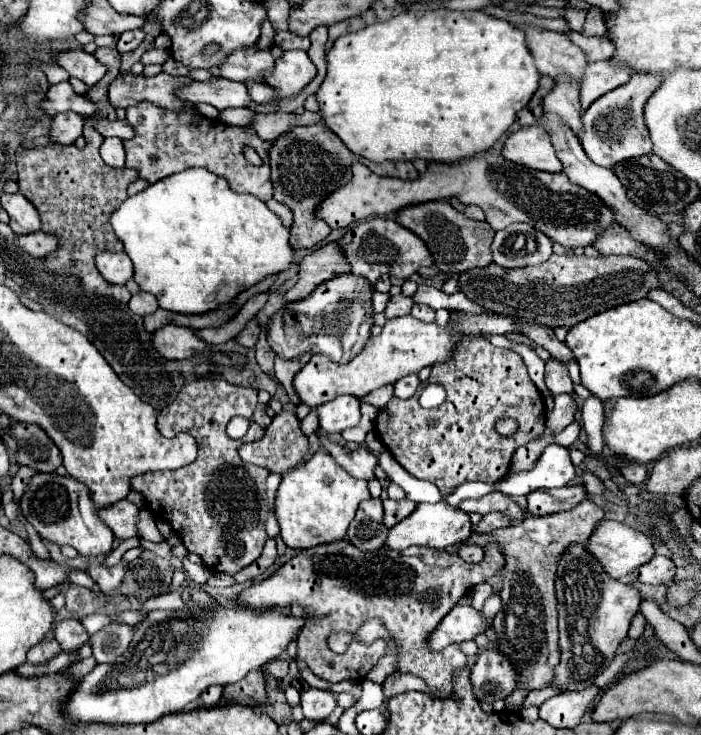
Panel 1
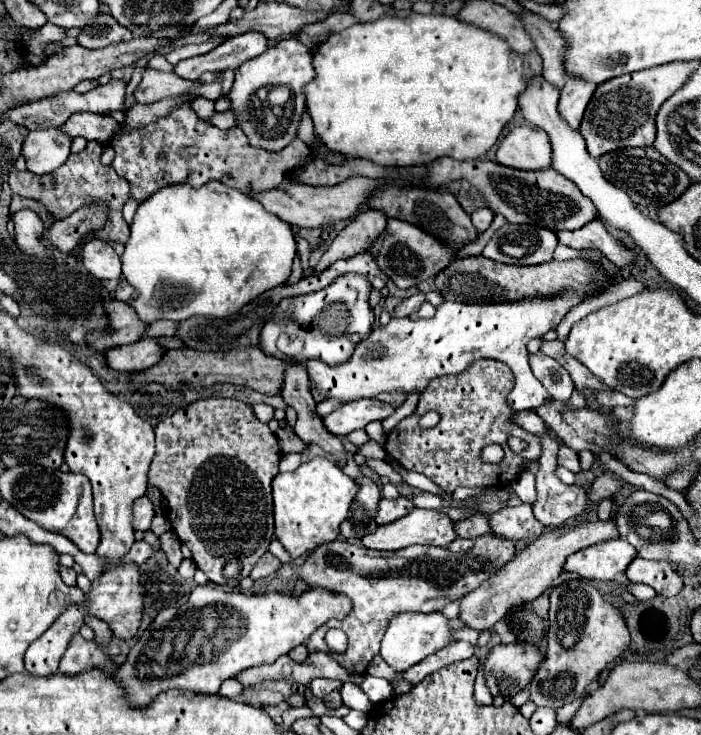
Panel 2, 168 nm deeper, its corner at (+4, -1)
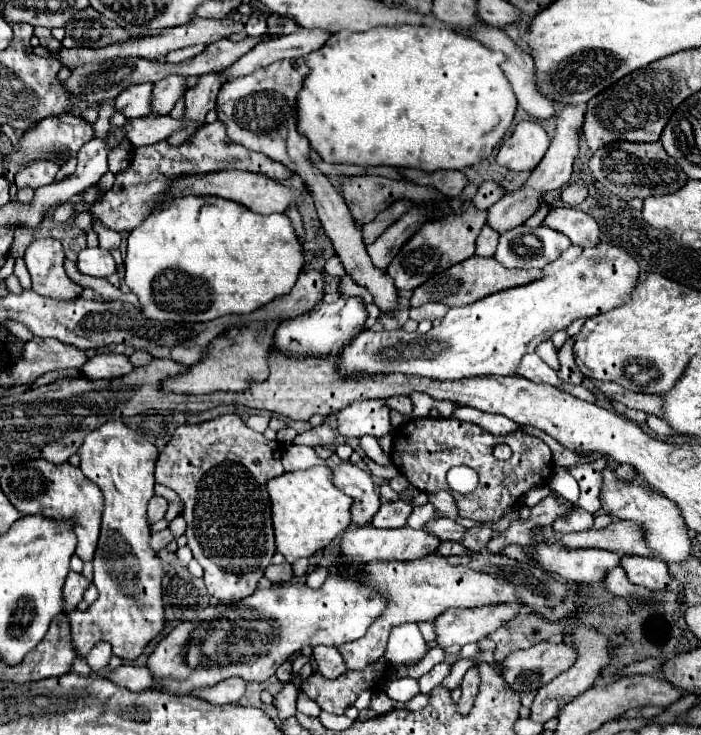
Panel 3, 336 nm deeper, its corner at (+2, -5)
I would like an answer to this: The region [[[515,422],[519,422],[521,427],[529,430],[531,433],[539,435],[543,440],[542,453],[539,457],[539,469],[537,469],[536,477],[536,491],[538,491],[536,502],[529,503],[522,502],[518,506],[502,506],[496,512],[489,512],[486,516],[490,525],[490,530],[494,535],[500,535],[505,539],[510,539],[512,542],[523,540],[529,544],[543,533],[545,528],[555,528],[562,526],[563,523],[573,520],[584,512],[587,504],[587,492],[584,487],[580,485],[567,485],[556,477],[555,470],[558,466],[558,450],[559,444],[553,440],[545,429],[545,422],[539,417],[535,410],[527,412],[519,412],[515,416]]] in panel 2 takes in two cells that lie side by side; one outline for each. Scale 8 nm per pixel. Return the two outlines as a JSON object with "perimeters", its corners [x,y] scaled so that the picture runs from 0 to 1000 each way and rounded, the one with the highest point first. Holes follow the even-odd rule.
{"perimeters":[[[[763,558],[752,561],[740,561],[735,566],[735,574],[740,574],[743,581],[755,585],[757,589],[769,592],[775,599],[773,616],[769,622],[769,638],[766,638],[765,649],[765,668],[767,668],[765,683],[759,684],[760,699],[770,712],[775,712],[777,718],[792,718],[802,716],[803,712],[817,707],[833,697],[837,686],[837,669],[833,663],[827,660],[809,660],[793,649],[792,639],[796,634],[796,612],[797,604],[789,599],[777,584],[777,574],[769,567]]],[[[745,683],[739,688],[716,688],[708,697],[698,697],[695,706],[705,728],[713,728],[730,737],[746,735],[755,740],[775,725],[777,716],[760,699],[760,690]]]]}

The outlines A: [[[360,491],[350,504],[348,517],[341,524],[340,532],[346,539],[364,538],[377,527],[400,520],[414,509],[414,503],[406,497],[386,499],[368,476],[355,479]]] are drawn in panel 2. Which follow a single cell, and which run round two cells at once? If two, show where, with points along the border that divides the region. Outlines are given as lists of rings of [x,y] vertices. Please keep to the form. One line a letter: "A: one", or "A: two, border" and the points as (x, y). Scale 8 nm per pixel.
A: two, border (381, 496), (374, 517), (379, 525)

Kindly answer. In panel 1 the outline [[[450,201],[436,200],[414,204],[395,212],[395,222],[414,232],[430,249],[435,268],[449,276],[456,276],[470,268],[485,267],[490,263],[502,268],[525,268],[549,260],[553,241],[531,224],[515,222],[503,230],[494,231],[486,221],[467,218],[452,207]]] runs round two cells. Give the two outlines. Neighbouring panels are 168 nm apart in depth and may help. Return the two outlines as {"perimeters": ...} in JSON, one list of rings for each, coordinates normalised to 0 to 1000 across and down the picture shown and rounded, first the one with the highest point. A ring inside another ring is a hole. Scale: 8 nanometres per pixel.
{"perimeters":[[[[622,272],[591,278],[563,288],[563,302],[591,316],[613,339],[621,365],[641,376],[650,376],[670,365],[692,363],[703,358],[700,332],[706,314],[693,301],[666,297],[645,282],[642,273]]],[[[735,302],[706,314],[700,332],[703,358],[716,365],[749,365],[783,354],[789,328],[757,305]]]]}

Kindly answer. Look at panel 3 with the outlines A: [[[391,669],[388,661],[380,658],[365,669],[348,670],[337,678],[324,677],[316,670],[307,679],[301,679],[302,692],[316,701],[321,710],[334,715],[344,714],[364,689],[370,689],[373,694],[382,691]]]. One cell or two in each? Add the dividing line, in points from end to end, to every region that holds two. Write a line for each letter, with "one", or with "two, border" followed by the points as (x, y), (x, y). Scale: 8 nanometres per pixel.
A: one

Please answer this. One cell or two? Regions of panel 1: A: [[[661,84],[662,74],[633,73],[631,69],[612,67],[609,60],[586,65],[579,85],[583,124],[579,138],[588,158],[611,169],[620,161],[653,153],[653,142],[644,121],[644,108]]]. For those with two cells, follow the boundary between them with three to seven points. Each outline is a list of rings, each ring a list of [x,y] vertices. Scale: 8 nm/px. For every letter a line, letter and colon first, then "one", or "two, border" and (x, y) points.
A: two, border (633, 73), (624, 83), (600, 95), (581, 113)

